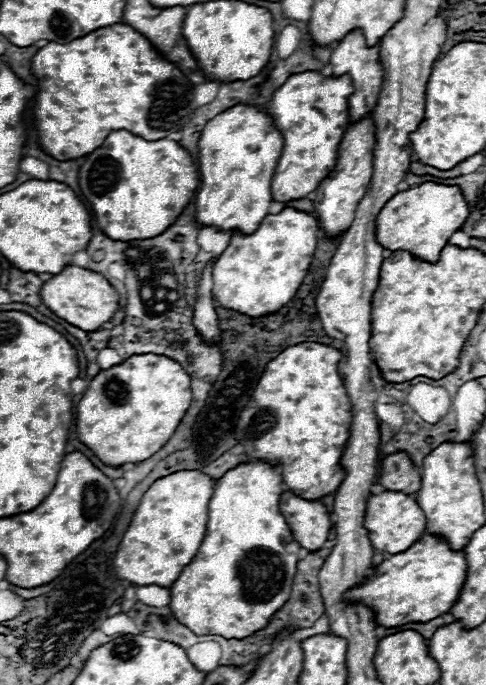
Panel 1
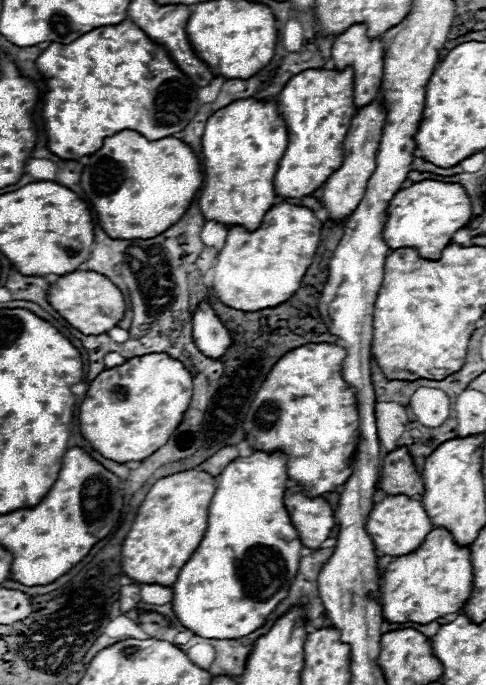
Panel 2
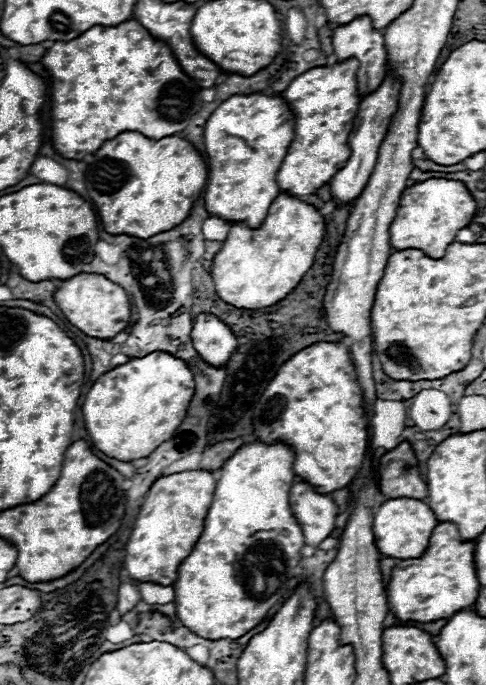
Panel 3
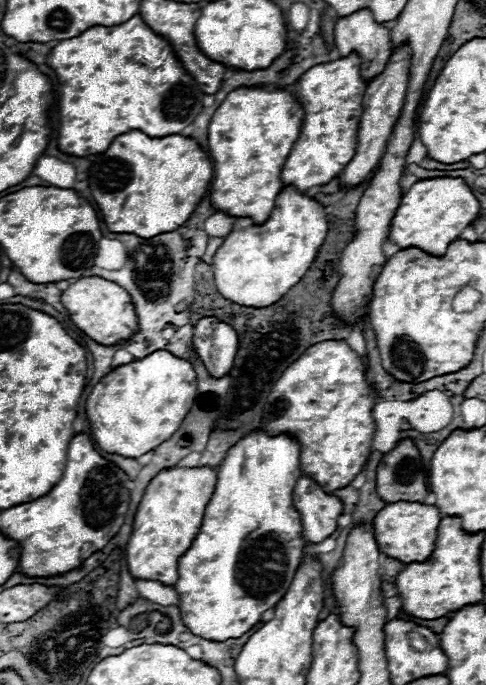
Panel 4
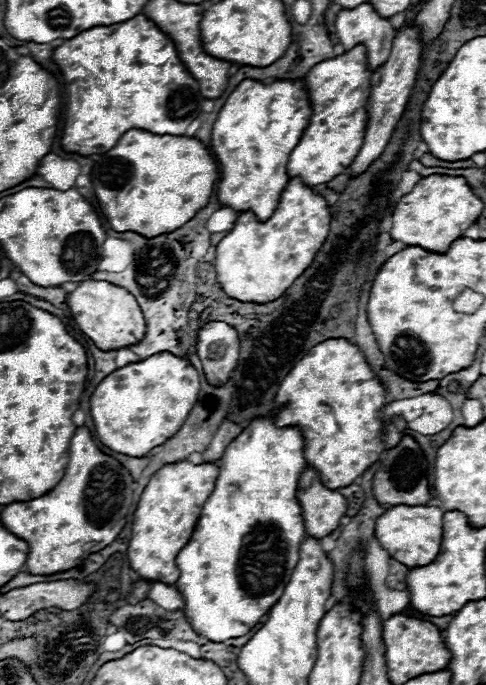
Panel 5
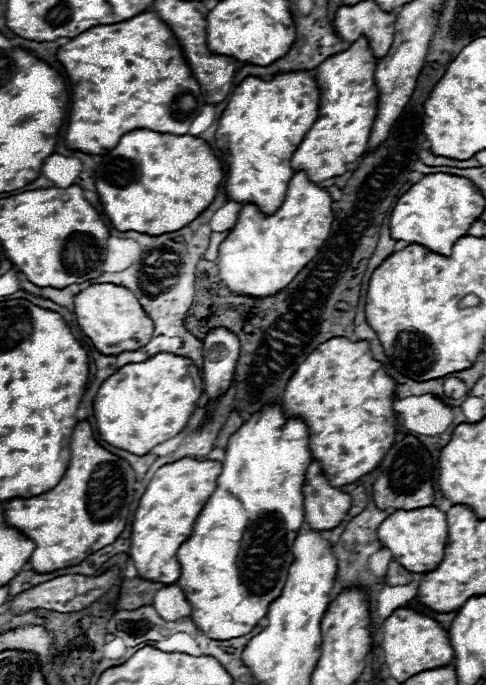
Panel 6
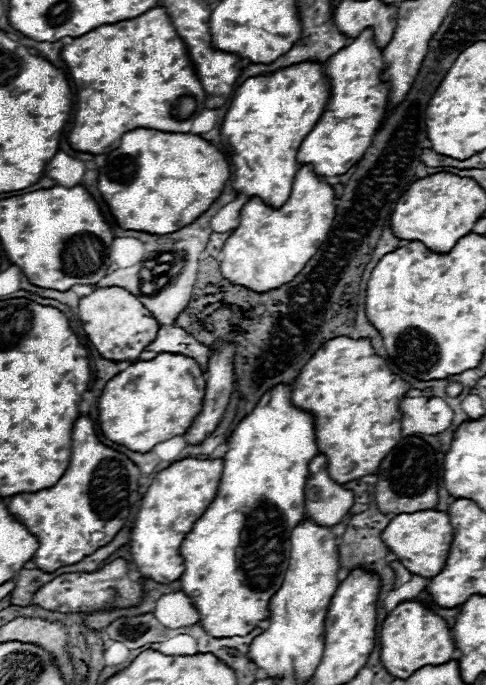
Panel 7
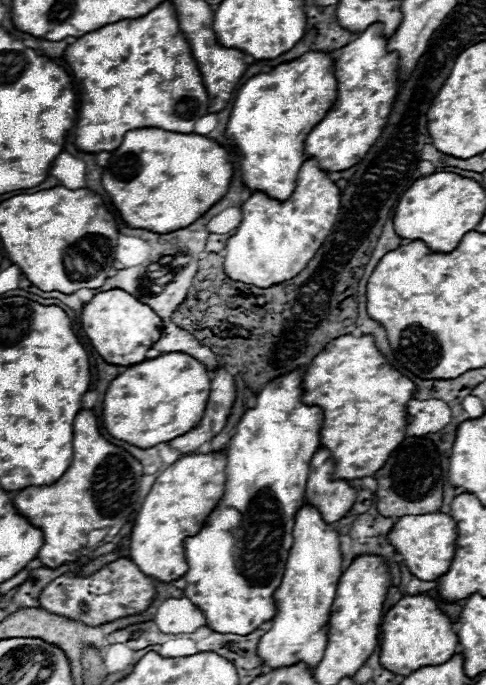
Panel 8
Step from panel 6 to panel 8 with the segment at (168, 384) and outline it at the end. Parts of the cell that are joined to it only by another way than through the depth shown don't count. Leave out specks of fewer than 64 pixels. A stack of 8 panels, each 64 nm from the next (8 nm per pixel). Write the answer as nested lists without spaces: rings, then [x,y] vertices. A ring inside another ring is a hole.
[[[168,352],[128,366],[126,372],[110,382],[102,402],[102,422],[110,436],[138,448],[152,448],[192,430],[202,420],[208,398],[210,372],[206,366],[184,352]]]

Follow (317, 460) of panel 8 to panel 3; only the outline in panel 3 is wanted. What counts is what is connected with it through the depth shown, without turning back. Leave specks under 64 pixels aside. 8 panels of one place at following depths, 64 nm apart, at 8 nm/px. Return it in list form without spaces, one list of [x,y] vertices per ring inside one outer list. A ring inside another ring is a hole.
[[[296,482],[290,488],[290,508],[302,526],[304,540],[310,546],[318,546],[336,528],[338,506],[334,500],[316,492],[308,482]]]

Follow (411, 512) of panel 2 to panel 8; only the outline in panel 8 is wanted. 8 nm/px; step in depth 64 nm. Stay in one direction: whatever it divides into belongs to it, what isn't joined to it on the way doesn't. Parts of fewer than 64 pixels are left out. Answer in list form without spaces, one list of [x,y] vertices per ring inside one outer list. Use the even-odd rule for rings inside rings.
[[[422,514],[422,516],[402,516],[388,534],[390,544],[404,556],[408,570],[426,582],[434,582],[444,576],[452,564],[456,552],[456,522],[448,514]]]

